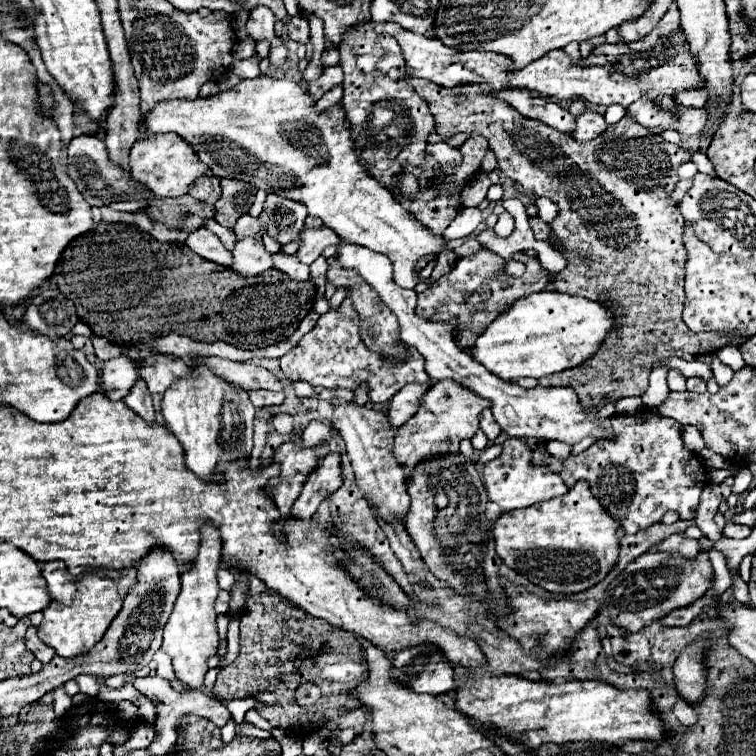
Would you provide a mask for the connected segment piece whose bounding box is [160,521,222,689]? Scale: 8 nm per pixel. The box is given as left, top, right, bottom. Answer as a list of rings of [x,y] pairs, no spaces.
[[[210,521],[200,527],[200,551],[198,557],[186,565],[186,569],[180,575],[182,589],[174,603],[174,609],[170,613],[170,619],[164,627],[164,641],[160,651],[168,653],[172,657],[174,673],[186,687],[202,687],[204,675],[208,671],[206,659],[216,653],[218,649],[218,631],[216,631],[216,611],[214,601],[220,591],[216,583],[216,573],[222,559],[222,539],[216,525]]]

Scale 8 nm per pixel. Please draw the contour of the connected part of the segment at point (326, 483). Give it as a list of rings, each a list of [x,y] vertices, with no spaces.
[[[330,451],[310,473],[310,479],[302,485],[300,497],[294,501],[290,519],[310,521],[310,517],[316,513],[316,507],[338,487],[342,485],[342,473],[340,473],[340,455],[338,451]]]

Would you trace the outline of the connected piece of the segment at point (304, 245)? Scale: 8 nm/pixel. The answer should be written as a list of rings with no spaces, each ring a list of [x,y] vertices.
[[[320,227],[320,229],[306,229],[300,231],[300,245],[296,251],[296,257],[300,259],[300,263],[310,265],[328,245],[338,245],[340,237],[328,229],[328,227]]]

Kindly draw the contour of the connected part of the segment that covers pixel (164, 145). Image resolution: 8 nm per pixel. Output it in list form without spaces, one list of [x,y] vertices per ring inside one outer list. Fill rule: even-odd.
[[[174,133],[150,135],[146,139],[136,141],[130,151],[130,171],[140,185],[146,185],[152,193],[160,197],[180,197],[188,193],[188,185],[194,179],[210,175],[210,169],[198,159],[196,151]]]

